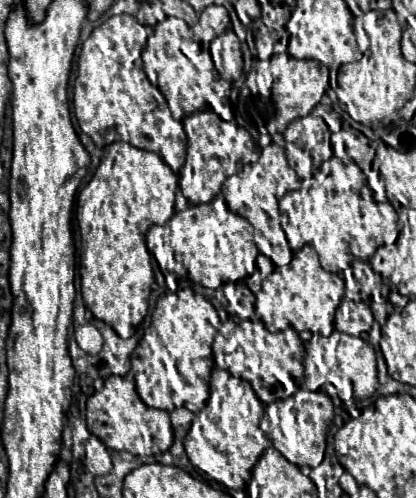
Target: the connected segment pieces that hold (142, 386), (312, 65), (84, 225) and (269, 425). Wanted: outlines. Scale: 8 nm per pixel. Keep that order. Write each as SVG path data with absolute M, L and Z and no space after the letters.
M180 289L178 292L167 291L156 302L154 312L152 312L152 324L146 328L144 332L144 338L138 342L134 354L132 354L132 372L134 372L134 378L136 378L136 390L140 394L140 398L144 400L146 406L150 408L160 408L160 410L166 410L166 412L172 412L174 408L188 408L190 412L200 412L204 406L206 406L206 400L208 400L208 374L212 370L212 342L214 342L214 336L216 336L217 326L221 324L221 320L214 306L200 294L196 294L192 289Z
M256 46L257 54L246 79L246 85L253 95L275 101L275 115L266 125L270 135L283 132L292 120L310 114L329 87L329 70L324 64L316 60L296 60L286 52L275 54L273 48Z
M114 142L104 148L104 158L78 198L78 226L84 242L82 250L82 298L94 318L106 322L116 330L120 338L130 338L134 328L144 320L148 312L154 272L152 256L146 248L144 234L154 224L166 224L174 216L174 194L178 188L178 176L170 166L154 152L134 148L128 142Z
M298 390L294 398L278 400L266 406L265 414L260 422L261 430L288 462L296 466L316 468L323 461L326 448L326 432L328 424L334 418L334 406L328 394Z

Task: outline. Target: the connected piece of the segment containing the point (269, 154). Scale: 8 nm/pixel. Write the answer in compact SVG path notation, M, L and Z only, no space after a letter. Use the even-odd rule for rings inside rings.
M270 144L262 148L260 158L256 164L248 164L242 168L242 172L230 176L222 184L222 194L226 198L228 208L234 214L240 214L254 226L254 243L259 252L271 259L277 267L288 265L293 258L286 234L282 230L279 200L288 192L300 188L300 178L296 172L288 166L284 148L278 144Z

